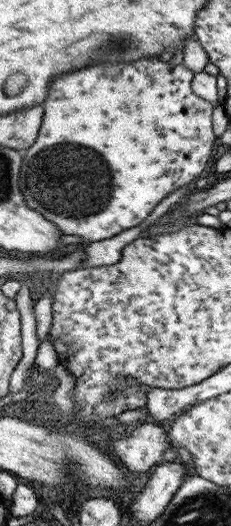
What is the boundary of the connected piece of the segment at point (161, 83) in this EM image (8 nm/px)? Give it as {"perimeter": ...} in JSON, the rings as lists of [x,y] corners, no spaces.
{"perimeter":[[[143,57],[143,59],[131,61],[129,65],[119,65],[119,67],[97,65],[97,67],[79,69],[75,73],[65,73],[65,75],[55,77],[55,81],[49,83],[49,93],[43,101],[43,123],[39,127],[37,139],[32,141],[33,145],[21,152],[23,159],[18,173],[18,185],[27,207],[55,225],[61,234],[77,235],[79,239],[87,243],[95,242],[109,239],[124,229],[139,225],[168,193],[181,186],[185,187],[193,178],[198,178],[199,173],[205,169],[211,157],[211,149],[213,149],[215,136],[211,132],[211,110],[214,106],[191,92],[193,74],[193,71],[187,69],[183,63],[174,65],[169,61],[162,62],[159,57]]]}

